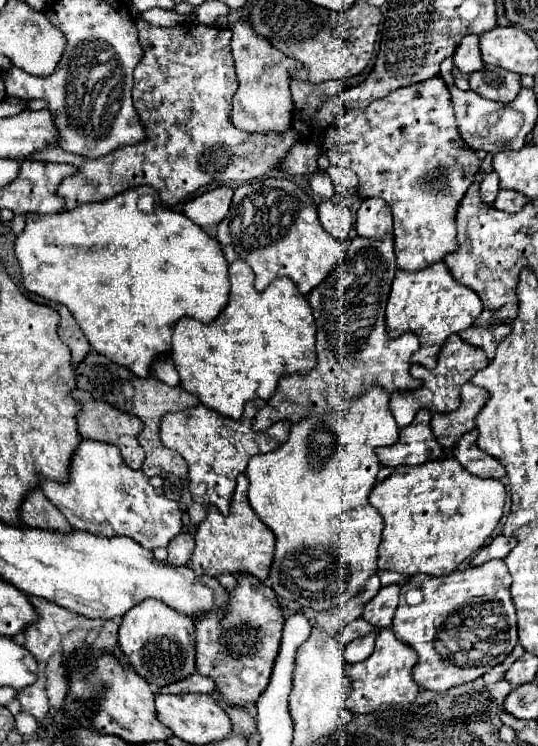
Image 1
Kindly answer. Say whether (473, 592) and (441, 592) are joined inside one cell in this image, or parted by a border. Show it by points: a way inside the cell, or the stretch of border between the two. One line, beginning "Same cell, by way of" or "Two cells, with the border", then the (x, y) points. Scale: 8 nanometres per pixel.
Same cell, by way of (471, 584)

